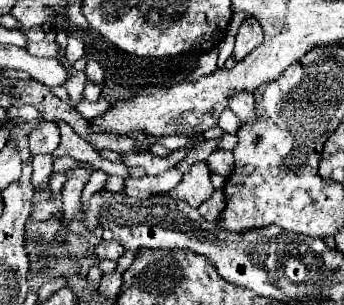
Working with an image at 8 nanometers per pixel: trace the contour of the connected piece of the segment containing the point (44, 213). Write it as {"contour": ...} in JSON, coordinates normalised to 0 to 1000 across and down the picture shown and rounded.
{"contour":[[[160,636],[160,643],[148,643],[148,656],[102,675],[102,702],[96,702],[102,721],[137,721],[148,708],[177,715],[177,643],[172,636]]]}

